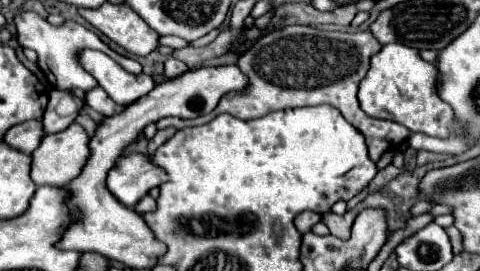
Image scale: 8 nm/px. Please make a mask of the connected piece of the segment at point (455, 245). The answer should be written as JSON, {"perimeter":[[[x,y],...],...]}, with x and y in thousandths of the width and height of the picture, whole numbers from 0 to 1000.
{"perimeter":[[[942,830],[942,838],[933,838],[933,845],[929,845],[929,860],[933,860],[938,897],[942,897],[942,934],[946,934],[946,941],[954,941],[954,934],[963,926],[963,867],[958,867],[958,852]]]}

